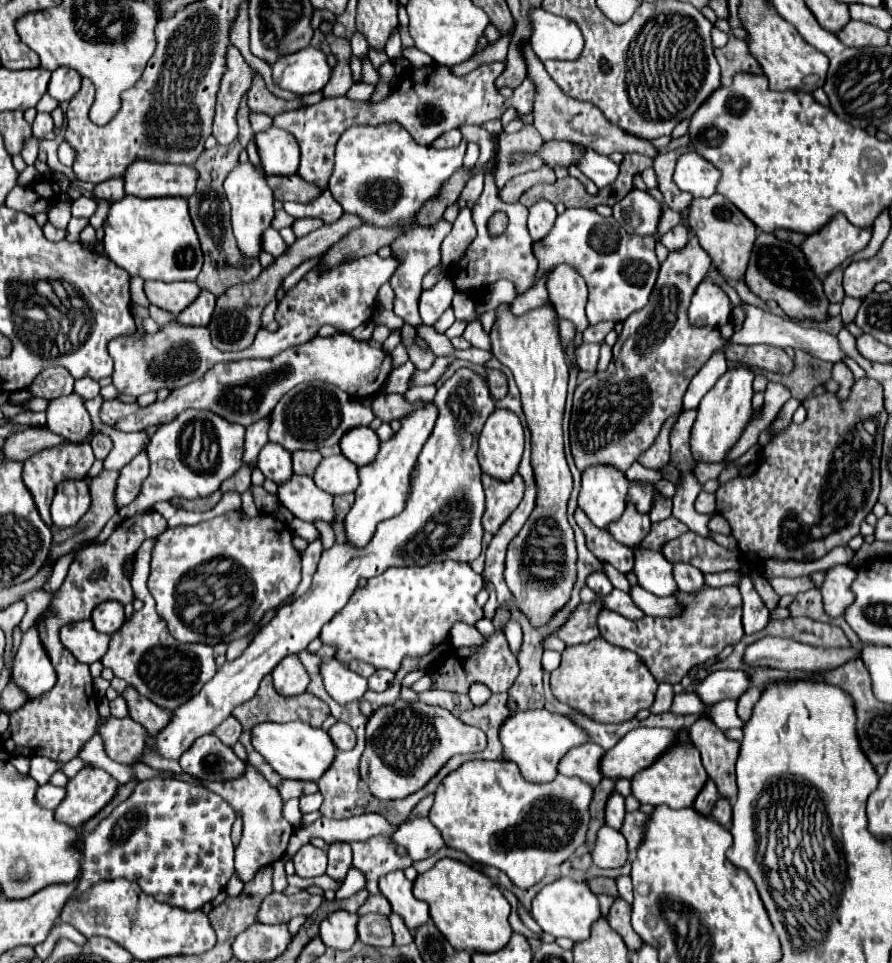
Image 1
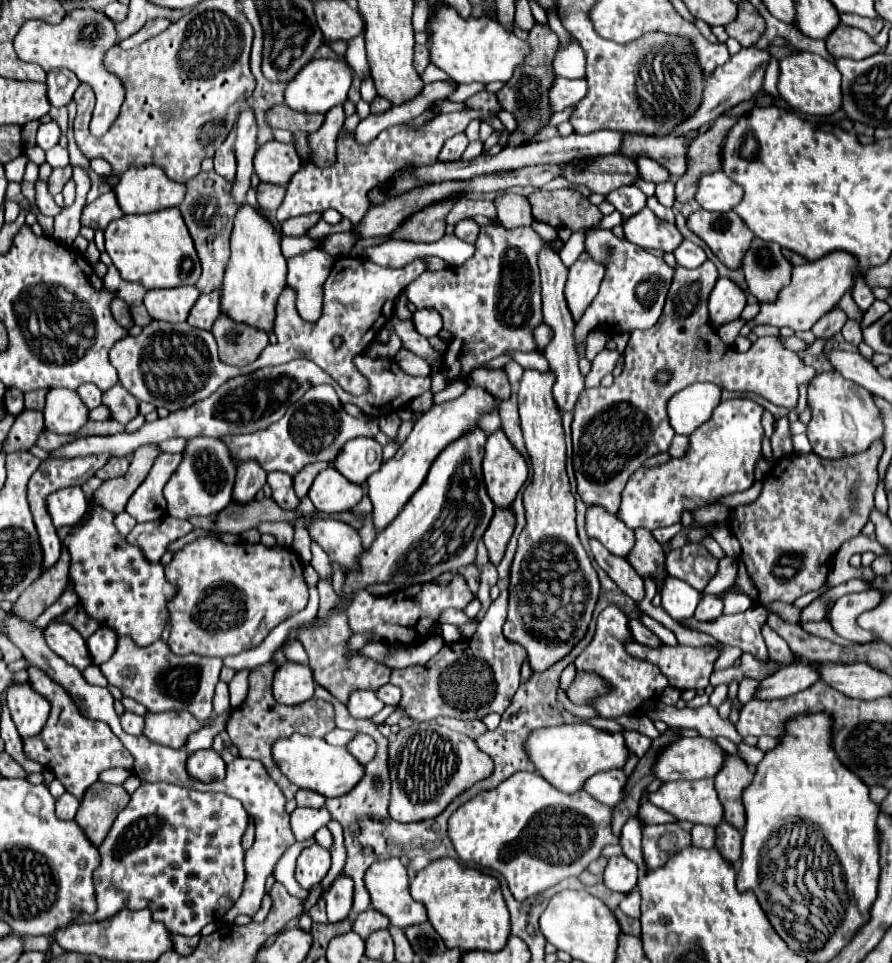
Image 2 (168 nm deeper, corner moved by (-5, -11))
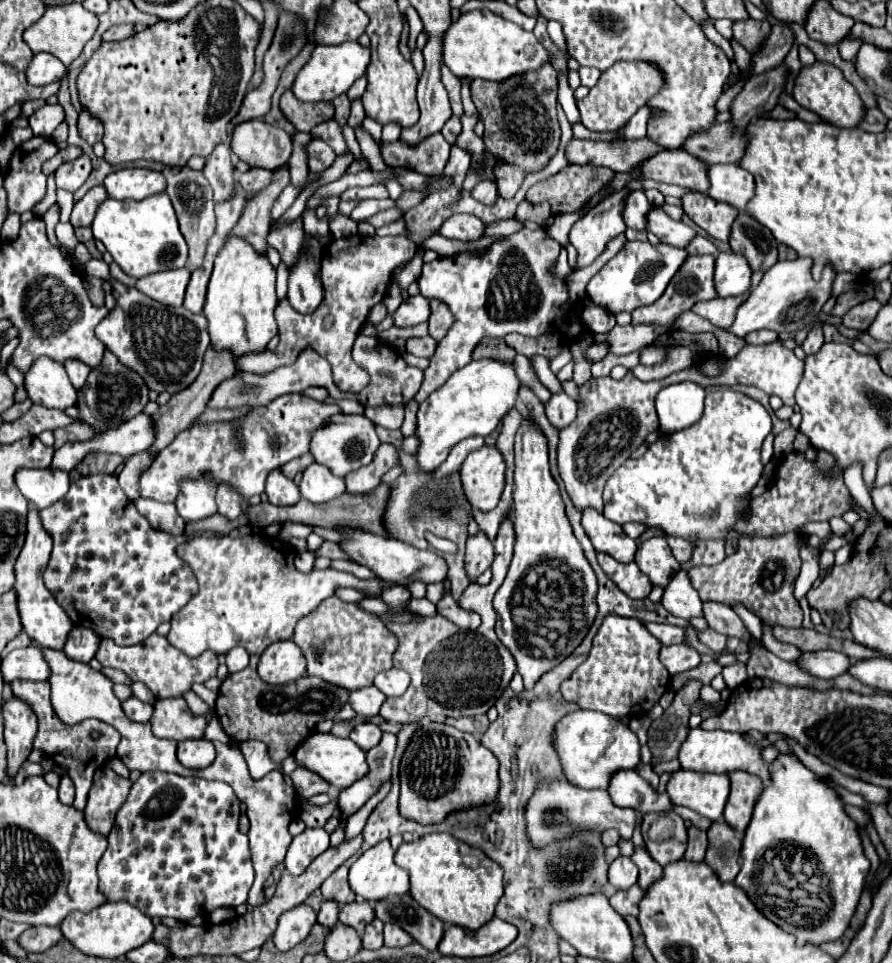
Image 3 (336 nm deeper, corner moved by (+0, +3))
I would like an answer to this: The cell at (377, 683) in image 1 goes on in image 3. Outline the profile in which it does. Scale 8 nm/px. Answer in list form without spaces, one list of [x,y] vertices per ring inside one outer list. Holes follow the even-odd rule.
[[[394,667],[384,671],[384,673],[378,673],[374,679],[374,685],[388,697],[402,695],[406,691],[408,683],[410,683],[408,673],[404,673],[402,669],[394,669]]]

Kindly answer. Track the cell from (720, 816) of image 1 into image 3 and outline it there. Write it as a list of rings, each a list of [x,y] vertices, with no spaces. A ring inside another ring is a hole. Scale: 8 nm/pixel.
[[[714,821],[708,829],[706,863],[716,871],[722,881],[734,881],[740,871],[740,835],[724,821]]]

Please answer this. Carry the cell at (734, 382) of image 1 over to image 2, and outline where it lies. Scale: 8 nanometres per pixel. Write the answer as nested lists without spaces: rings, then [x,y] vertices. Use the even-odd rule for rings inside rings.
[[[731,399],[719,403],[709,423],[703,423],[689,435],[689,449],[679,459],[669,459],[663,465],[639,467],[627,481],[621,493],[617,517],[629,529],[659,529],[681,523],[685,511],[709,507],[721,497],[737,491],[747,491],[755,483],[755,465],[763,457],[763,407],[749,399]]]

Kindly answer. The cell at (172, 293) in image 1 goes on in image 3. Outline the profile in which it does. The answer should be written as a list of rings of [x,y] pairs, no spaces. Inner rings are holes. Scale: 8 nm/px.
[[[186,267],[160,271],[138,279],[136,289],[154,301],[160,301],[170,307],[180,307],[184,301],[184,289],[188,285],[188,277],[190,277],[190,271]]]

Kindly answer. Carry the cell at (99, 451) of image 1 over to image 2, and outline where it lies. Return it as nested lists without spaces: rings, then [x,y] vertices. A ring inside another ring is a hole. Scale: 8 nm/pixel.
[[[117,457],[117,459],[113,459],[113,463],[105,465],[105,469],[97,471],[97,475],[95,475],[95,477],[103,479],[103,481],[113,479],[113,477],[121,477],[121,475],[125,475],[127,467],[129,467],[129,461],[127,461],[125,457]]]

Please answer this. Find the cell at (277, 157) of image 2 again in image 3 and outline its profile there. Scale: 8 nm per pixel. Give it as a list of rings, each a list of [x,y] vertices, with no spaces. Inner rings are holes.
[[[252,119],[234,129],[232,151],[250,167],[276,169],[290,159],[292,139],[284,129]]]

